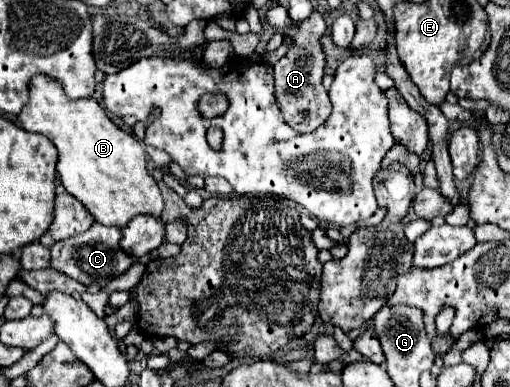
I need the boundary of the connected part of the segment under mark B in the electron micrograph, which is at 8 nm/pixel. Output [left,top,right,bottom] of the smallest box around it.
[19,75,161,229]

